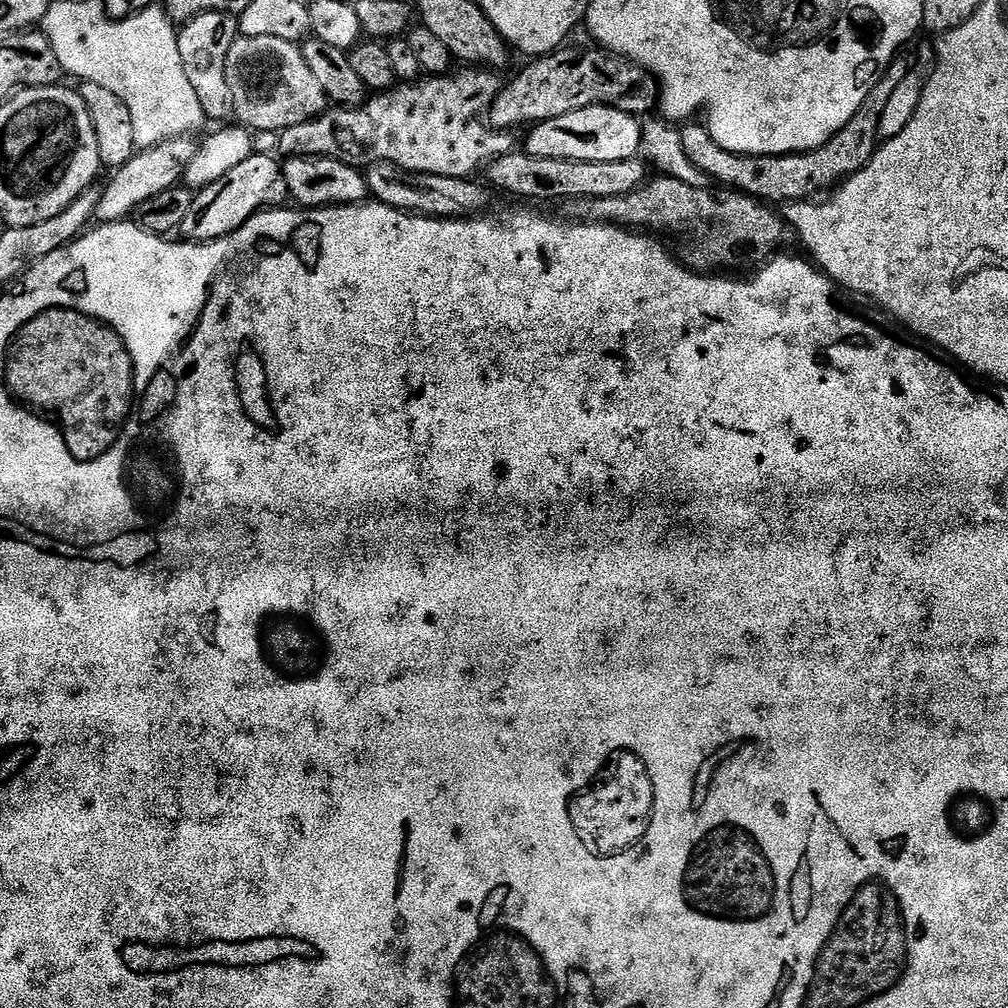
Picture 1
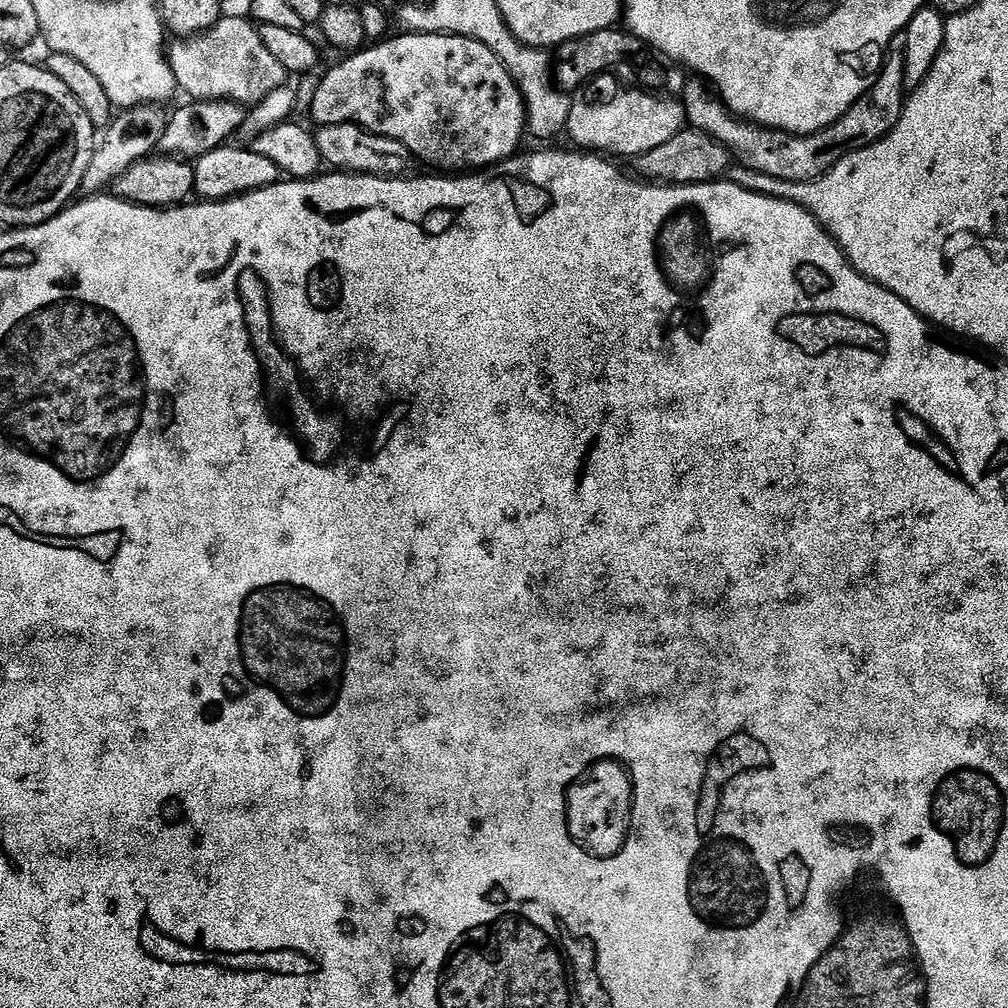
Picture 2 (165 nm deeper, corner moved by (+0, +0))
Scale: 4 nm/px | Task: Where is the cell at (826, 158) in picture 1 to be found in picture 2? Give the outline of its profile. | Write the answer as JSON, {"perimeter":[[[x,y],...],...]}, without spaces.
{"perimeter":[[[889,51],[872,89],[858,98],[858,102],[854,102],[854,106],[850,106],[850,110],[846,110],[846,114],[842,114],[838,122],[814,134],[795,136],[792,132],[764,128],[751,120],[741,120],[700,78],[688,81],[682,97],[684,114],[687,123],[695,131],[705,132],[718,141],[739,167],[758,170],[758,174],[770,174],[770,178],[782,178],[782,182],[814,182],[822,179],[838,162],[842,162],[842,158],[878,142],[886,134],[890,134],[894,126],[898,126],[906,99],[904,63],[906,64],[906,57],[903,51]]]}

